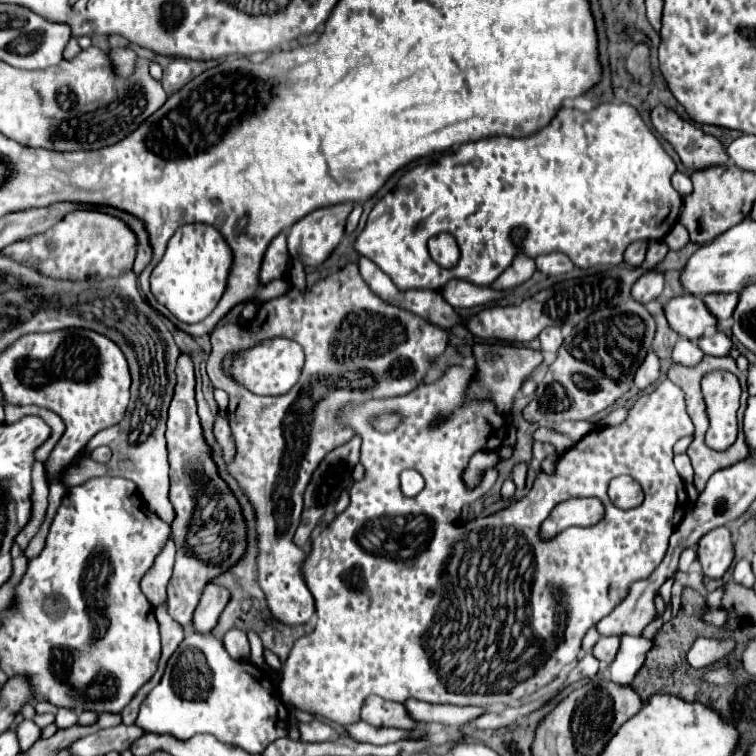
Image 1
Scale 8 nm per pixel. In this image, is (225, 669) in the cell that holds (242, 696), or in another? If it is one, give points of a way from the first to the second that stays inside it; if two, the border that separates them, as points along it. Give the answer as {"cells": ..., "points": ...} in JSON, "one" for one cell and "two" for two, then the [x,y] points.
{"cells":"one","points":[[233,686]]}

